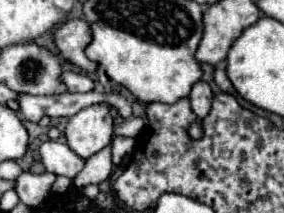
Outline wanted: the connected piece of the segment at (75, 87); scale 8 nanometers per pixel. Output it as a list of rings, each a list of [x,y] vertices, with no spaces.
[[[62,72],[60,80],[66,84],[68,92],[90,92],[90,90],[94,90],[94,86],[96,86],[96,84],[94,84],[86,74],[82,74],[82,72]]]

